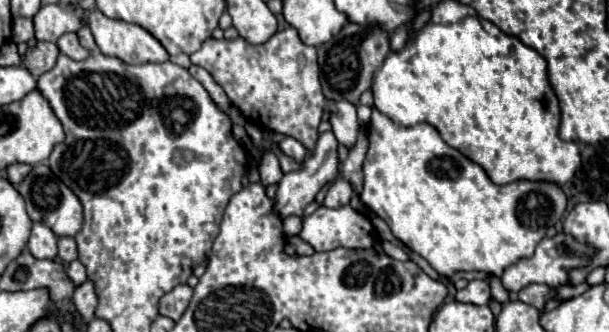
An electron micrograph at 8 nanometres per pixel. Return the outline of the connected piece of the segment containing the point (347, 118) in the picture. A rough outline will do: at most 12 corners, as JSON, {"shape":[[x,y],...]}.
{"shape":[[328,102],[334,136],[350,150],[360,130],[350,102]]}

